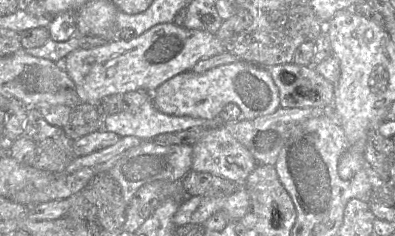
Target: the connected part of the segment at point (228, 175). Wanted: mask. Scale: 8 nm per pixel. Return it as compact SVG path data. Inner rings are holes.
M224 125L205 131L192 147L191 170L211 173L241 186L257 164L250 151Z

